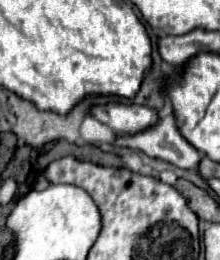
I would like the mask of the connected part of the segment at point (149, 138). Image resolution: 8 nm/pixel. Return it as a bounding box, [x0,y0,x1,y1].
[114,102,200,168]

